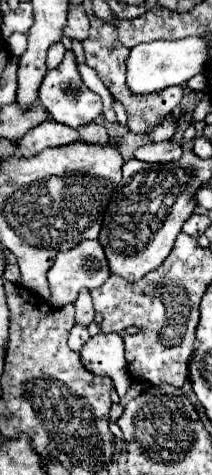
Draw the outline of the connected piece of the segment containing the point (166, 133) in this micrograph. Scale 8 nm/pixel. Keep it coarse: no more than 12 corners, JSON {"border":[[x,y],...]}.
{"border":[[167,114],[159,126],[145,132],[153,142],[175,136],[177,118]]}

